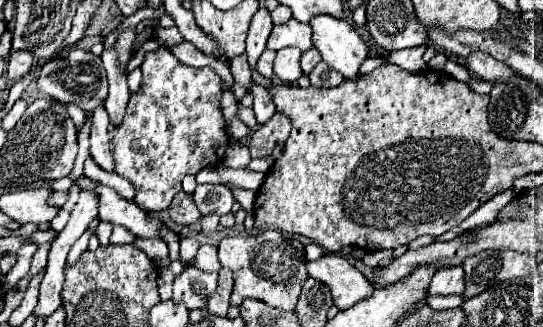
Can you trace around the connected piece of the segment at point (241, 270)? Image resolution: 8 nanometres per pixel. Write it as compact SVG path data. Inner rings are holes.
M263 231L255 235L225 237L219 243L219 259L223 267L229 267L235 277L231 305L241 305L245 299L257 299L285 311L295 309L295 299L303 287L307 275L307 259L303 243L291 237L283 237L279 231Z

